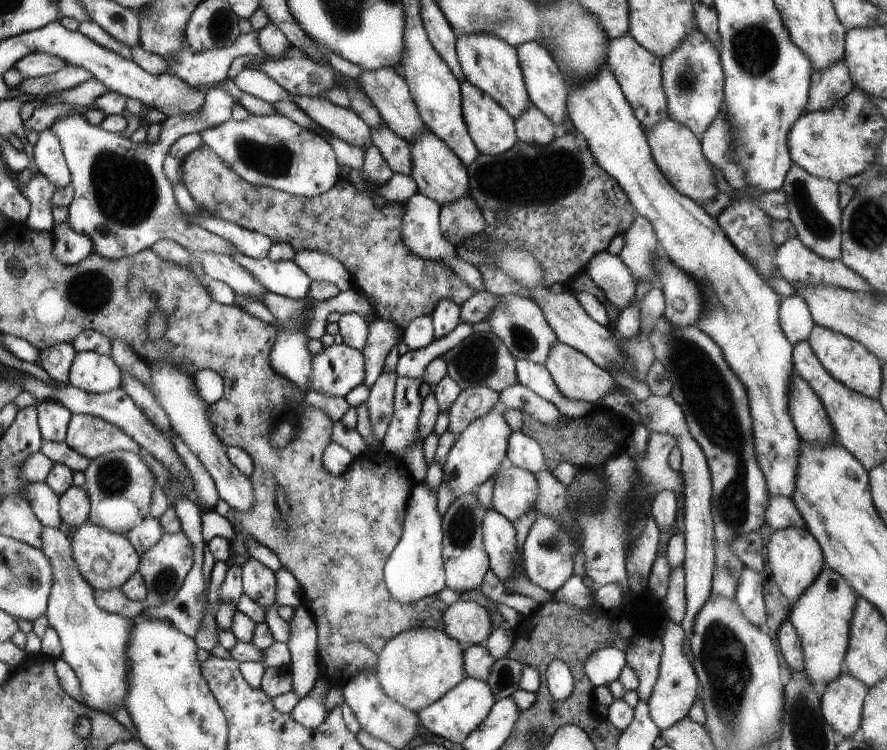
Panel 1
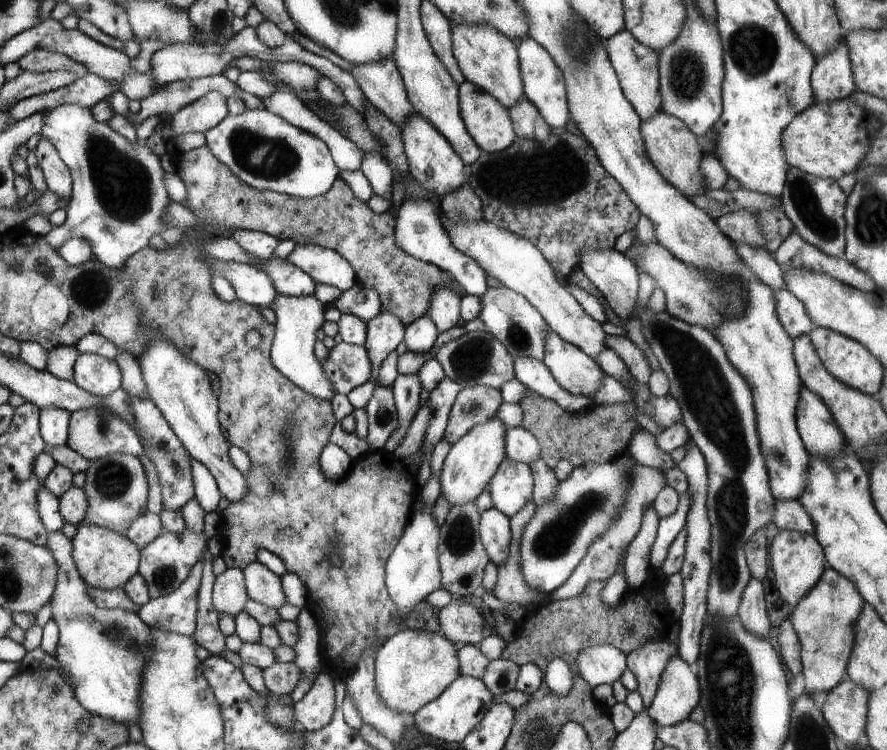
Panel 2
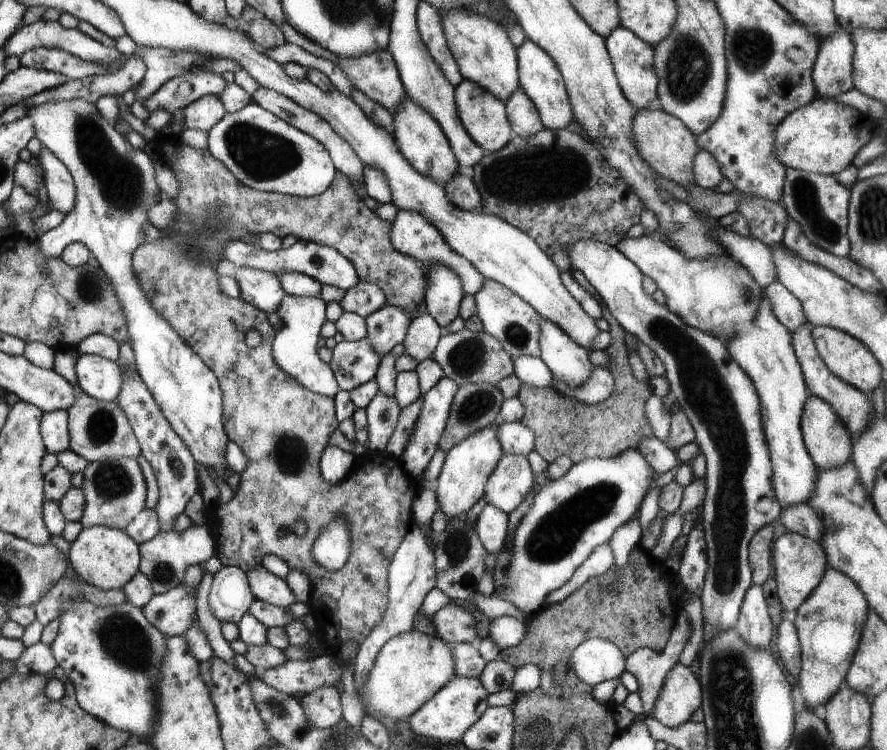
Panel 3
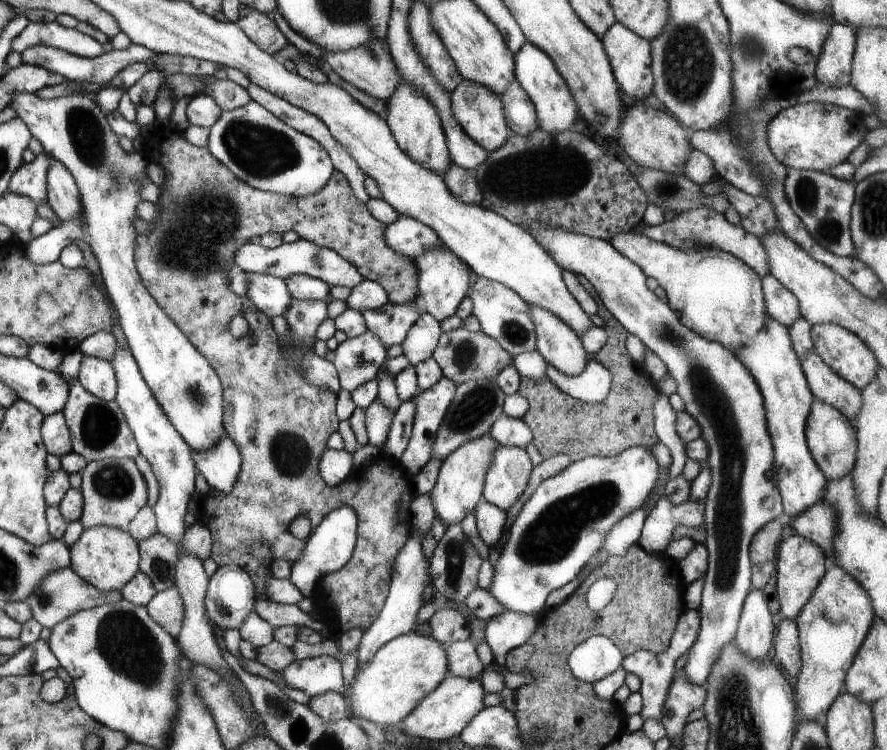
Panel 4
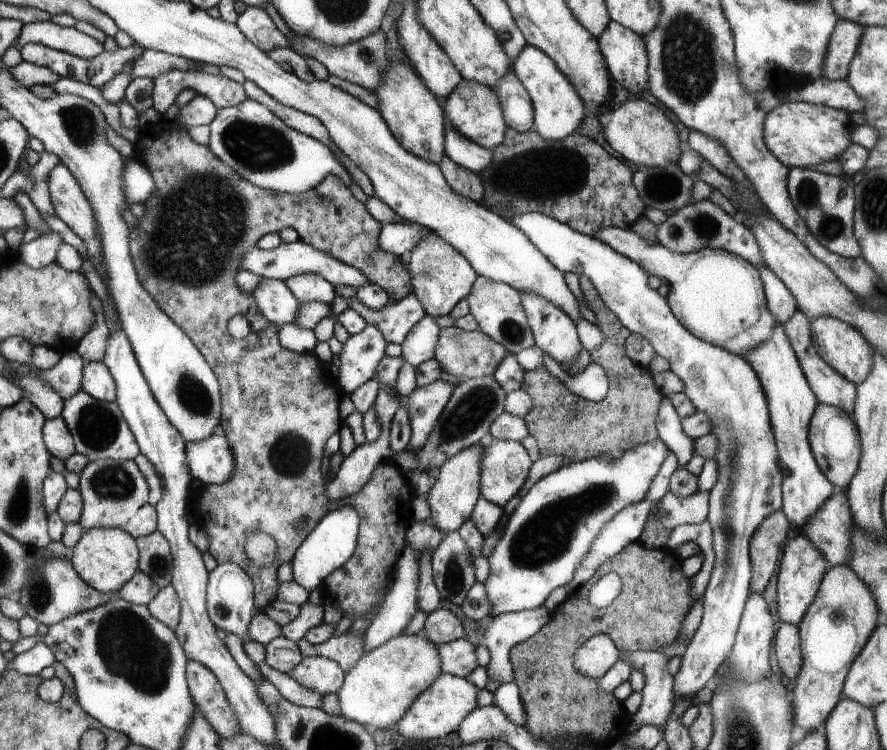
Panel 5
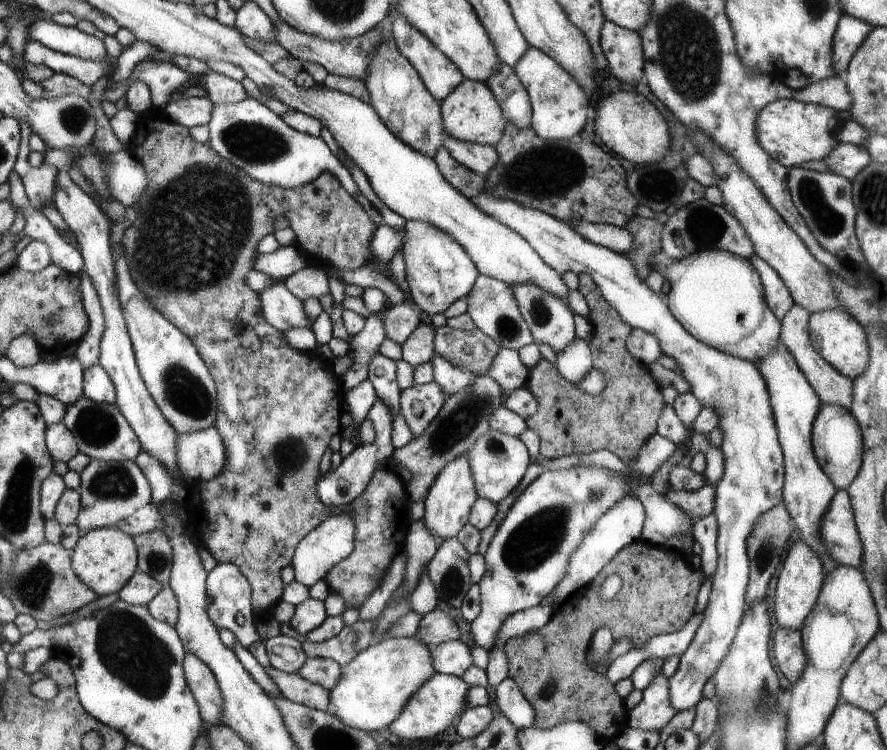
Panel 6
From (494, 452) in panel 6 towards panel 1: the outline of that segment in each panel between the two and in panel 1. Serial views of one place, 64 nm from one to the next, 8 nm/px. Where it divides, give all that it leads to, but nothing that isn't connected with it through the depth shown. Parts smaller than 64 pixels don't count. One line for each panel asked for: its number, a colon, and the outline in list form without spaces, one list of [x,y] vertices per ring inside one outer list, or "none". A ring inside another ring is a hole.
1: [[[503,462],[493,478],[495,486],[491,508],[505,516],[511,524],[517,522],[531,508],[535,508],[537,480],[533,472]]]
2: [[[503,458],[487,486],[491,490],[493,508],[507,518],[515,516],[525,506],[525,502],[533,498],[531,468],[523,462],[513,462],[509,458]]]
3: [[[503,454],[485,484],[485,498],[489,506],[511,514],[529,494],[535,474],[525,456]]]
4: [[[499,446],[485,474],[483,500],[507,512],[507,508],[517,502],[527,488],[531,470],[533,462],[525,450]]]
5: [[[487,434],[485,438],[481,438],[483,444],[483,458],[481,458],[481,498],[497,504],[497,506],[505,506],[507,500],[511,500],[519,488],[523,486],[529,468],[533,464],[533,460],[529,458],[529,452],[523,448],[523,444],[519,442],[501,442],[497,438],[493,438],[491,434]]]

